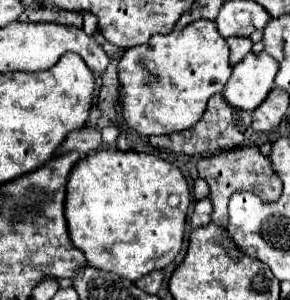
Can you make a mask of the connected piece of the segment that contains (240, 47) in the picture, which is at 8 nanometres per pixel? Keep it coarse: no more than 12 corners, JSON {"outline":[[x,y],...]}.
{"outline":[[248,37],[226,39],[230,65],[240,63],[252,49]]}

